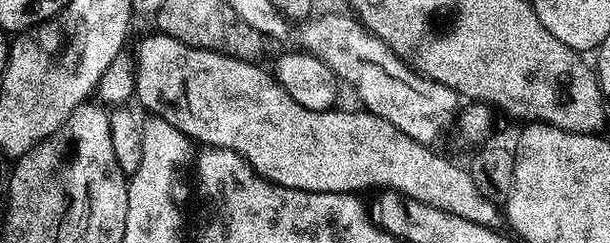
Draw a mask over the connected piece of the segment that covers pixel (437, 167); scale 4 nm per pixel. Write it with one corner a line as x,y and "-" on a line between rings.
162,33
154,34
145,36
139,43
135,64
135,99
144,107
144,112
165,117
169,125
196,144
235,151
258,175
289,189
363,193
366,187
375,187
399,191
406,198
433,205
433,209
457,213
457,217
465,217
465,221
486,227
500,226
500,208
481,197
466,166
450,163
445,156
434,151
434,146
418,143
413,137
401,133
397,125
389,125
389,121
380,115
366,109
305,109
305,105
297,105
297,101
285,93
270,70
262,71
259,63
246,63
216,51
190,47

